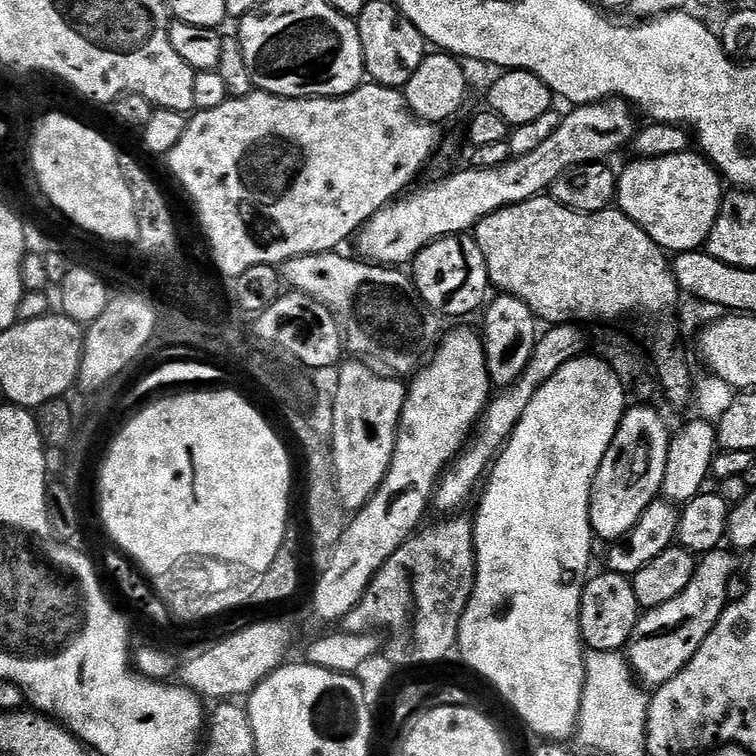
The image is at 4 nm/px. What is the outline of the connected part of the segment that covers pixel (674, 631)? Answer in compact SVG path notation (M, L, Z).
M724 551L703 553L699 557L694 578L690 578L690 586L686 586L682 594L670 598L670 602L662 602L662 606L647 609L634 626L634 634L628 639L626 655L641 685L655 690L670 682L670 678L681 672L690 658L694 658L698 646L706 642L706 634L714 630L718 618L729 605L727 583L738 568L735 558L731 556L733 553Z

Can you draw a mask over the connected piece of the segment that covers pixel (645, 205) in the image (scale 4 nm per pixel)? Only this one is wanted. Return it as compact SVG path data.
M692 150L633 161L633 164L625 166L624 173L619 173L616 181L615 203L620 211L639 228L646 230L646 234L650 234L650 238L665 253L679 254L703 249L726 195L720 173L703 155Z

